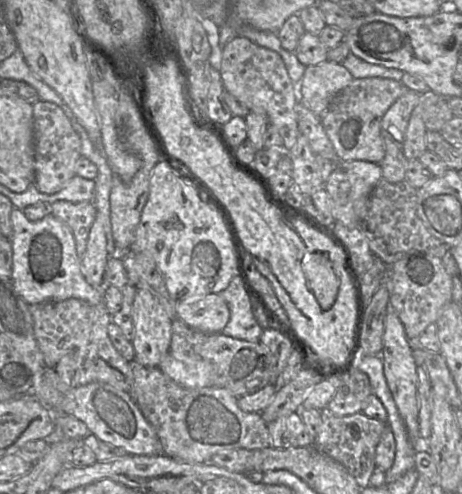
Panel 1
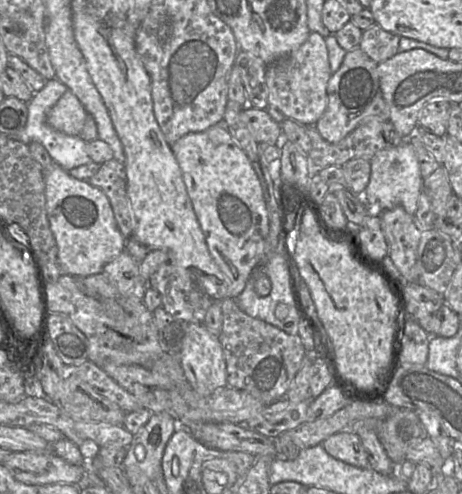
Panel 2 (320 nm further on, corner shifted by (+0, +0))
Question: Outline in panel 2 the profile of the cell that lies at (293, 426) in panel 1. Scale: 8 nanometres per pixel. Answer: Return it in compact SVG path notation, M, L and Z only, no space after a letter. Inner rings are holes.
M341 431L325 439L321 445L326 452L345 463L361 468L369 468L369 457L359 435Z

